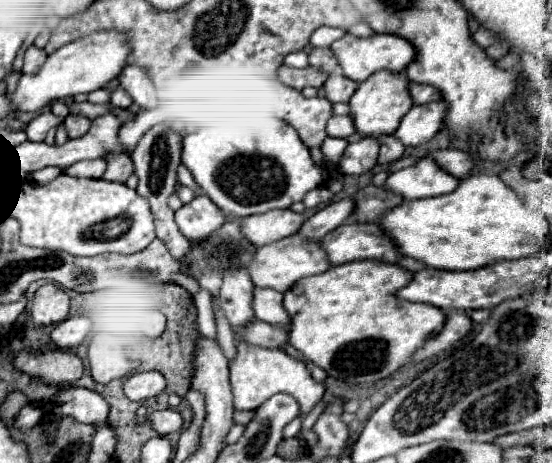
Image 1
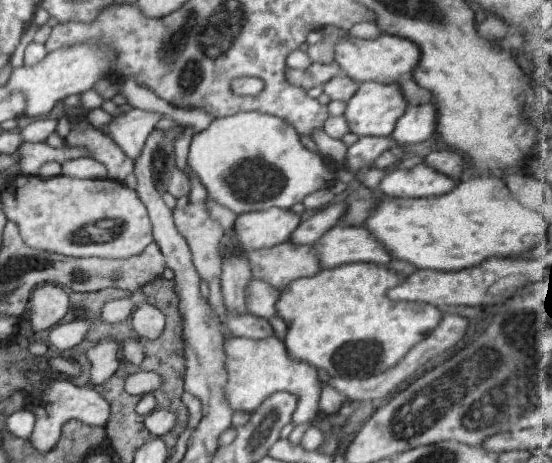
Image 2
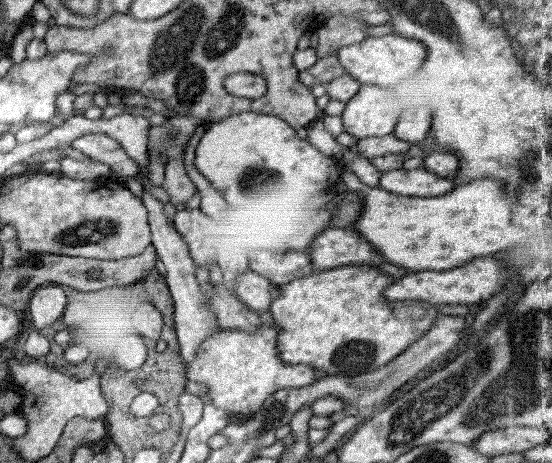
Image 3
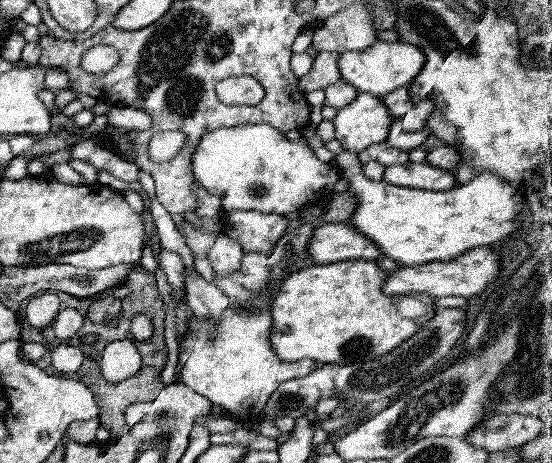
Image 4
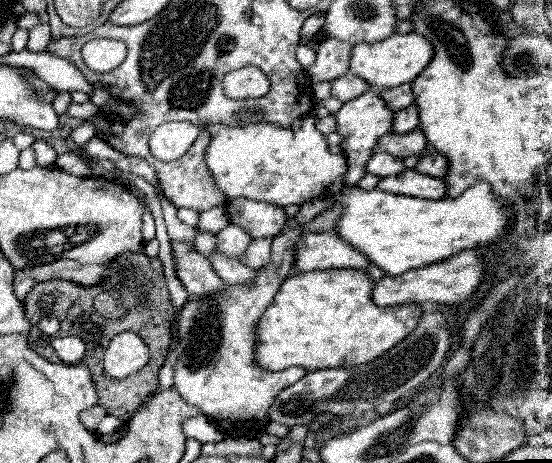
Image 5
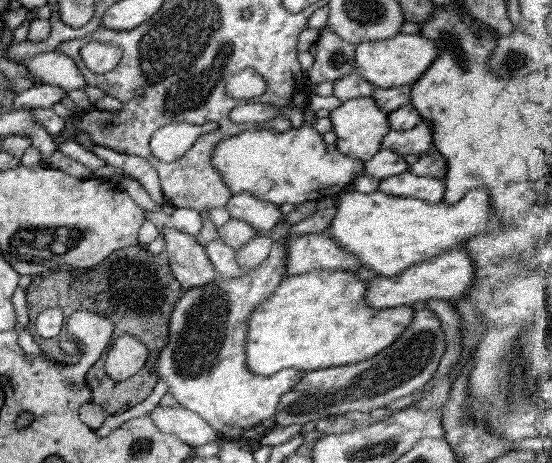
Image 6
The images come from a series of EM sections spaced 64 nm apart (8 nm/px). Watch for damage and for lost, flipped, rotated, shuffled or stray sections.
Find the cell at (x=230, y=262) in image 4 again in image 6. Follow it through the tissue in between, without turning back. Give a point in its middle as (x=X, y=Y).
(x=237, y=234)

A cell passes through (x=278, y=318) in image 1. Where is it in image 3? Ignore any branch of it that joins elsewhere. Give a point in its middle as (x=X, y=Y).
(x=252, y=288)

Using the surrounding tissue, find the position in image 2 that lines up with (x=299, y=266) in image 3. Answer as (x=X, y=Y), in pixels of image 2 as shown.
(x=299, y=266)

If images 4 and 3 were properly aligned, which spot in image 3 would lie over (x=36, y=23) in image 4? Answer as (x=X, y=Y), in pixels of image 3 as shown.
(x=42, y=16)

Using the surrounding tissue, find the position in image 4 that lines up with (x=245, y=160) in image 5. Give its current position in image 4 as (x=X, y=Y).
(x=239, y=167)

